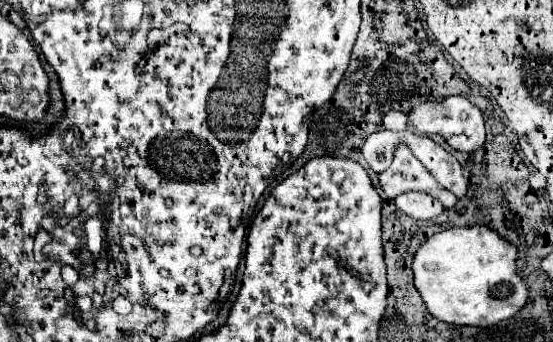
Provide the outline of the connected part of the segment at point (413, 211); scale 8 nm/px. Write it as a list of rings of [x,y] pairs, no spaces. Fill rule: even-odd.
[[[404,193],[396,197],[394,203],[412,219],[434,219],[444,211],[444,207],[436,199],[430,201],[430,197],[424,193]]]

